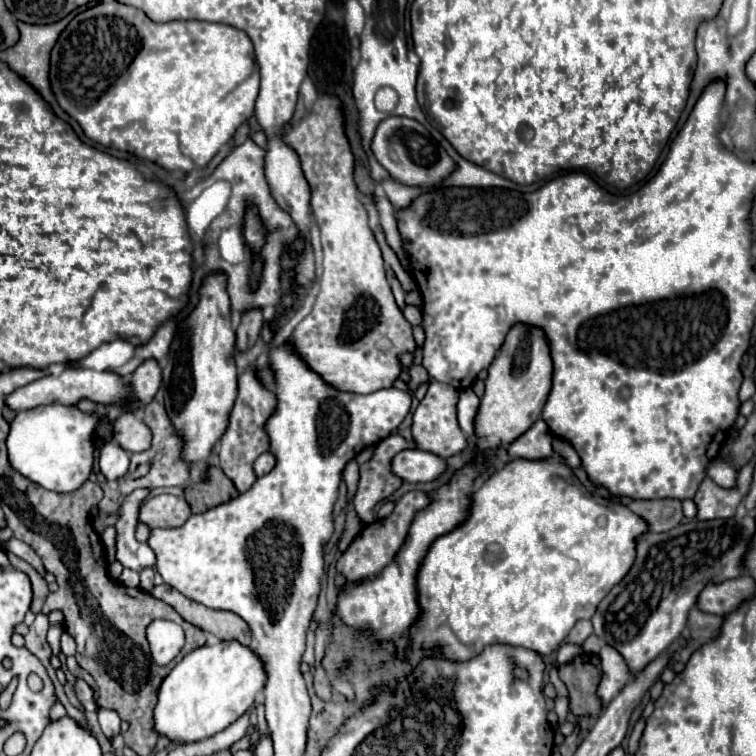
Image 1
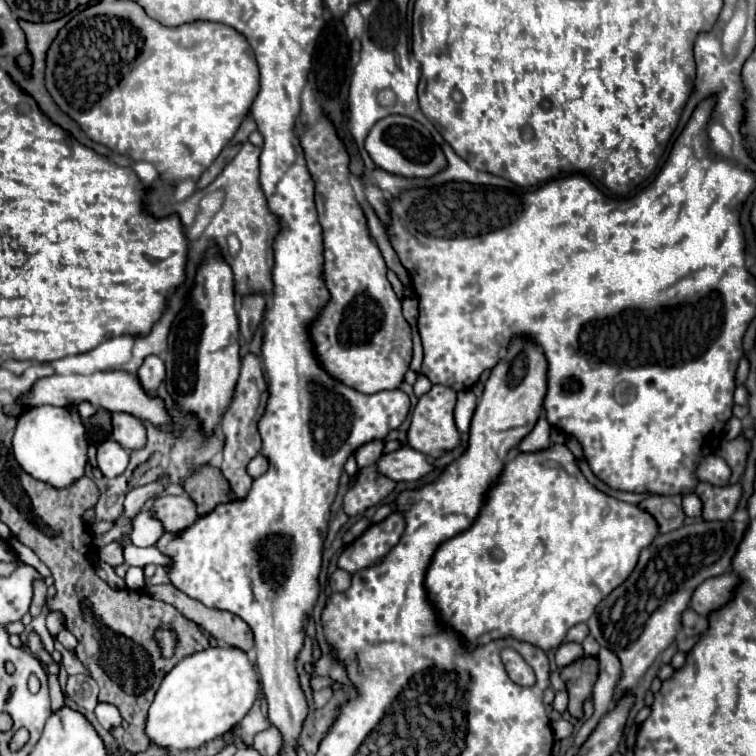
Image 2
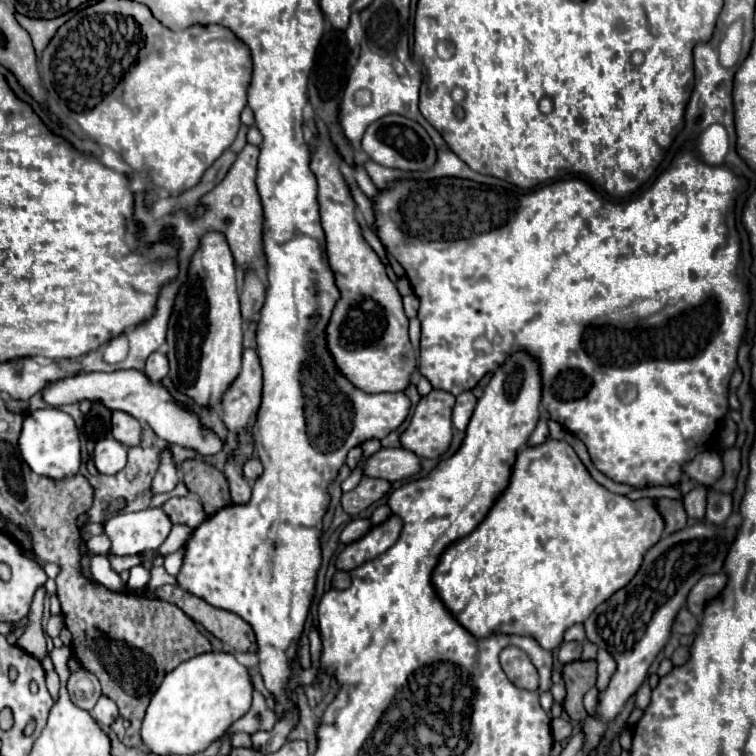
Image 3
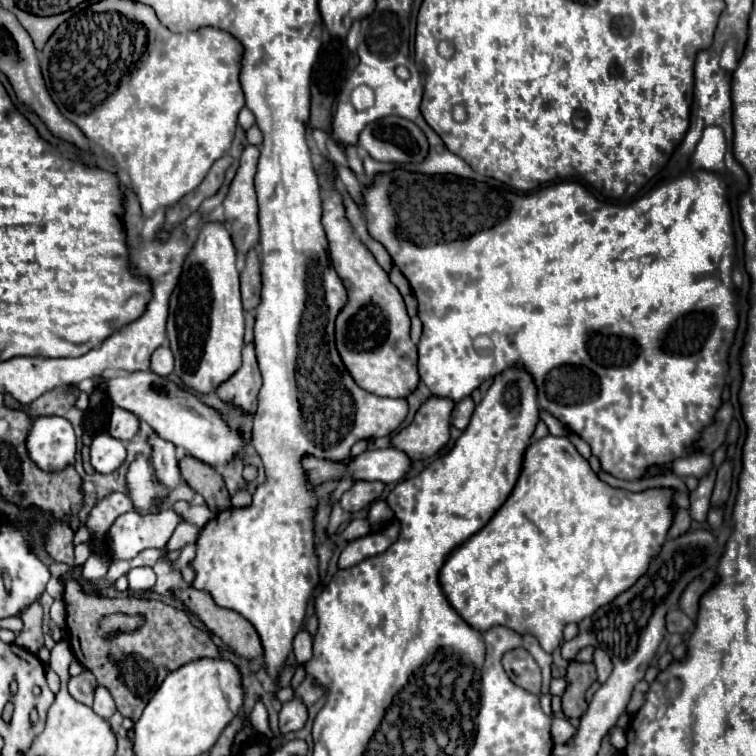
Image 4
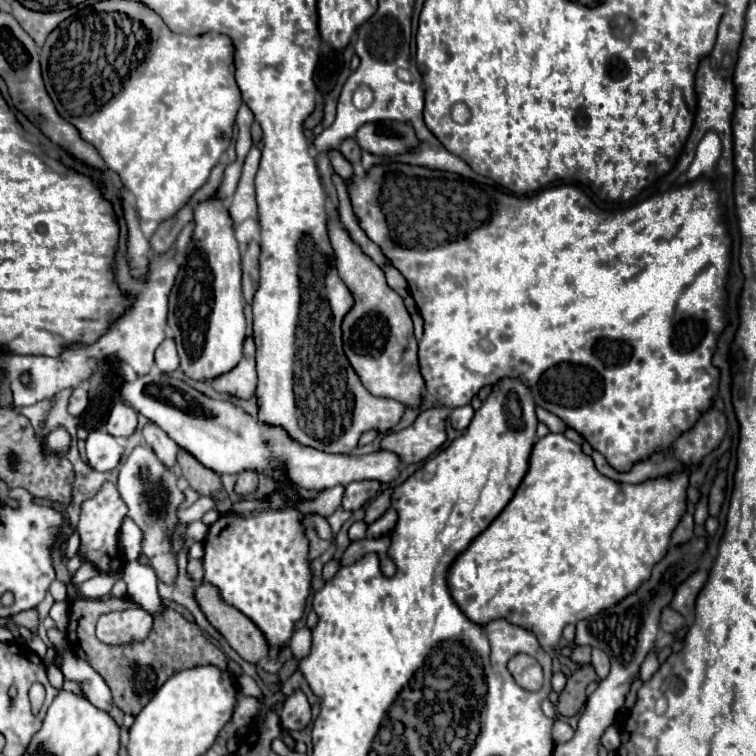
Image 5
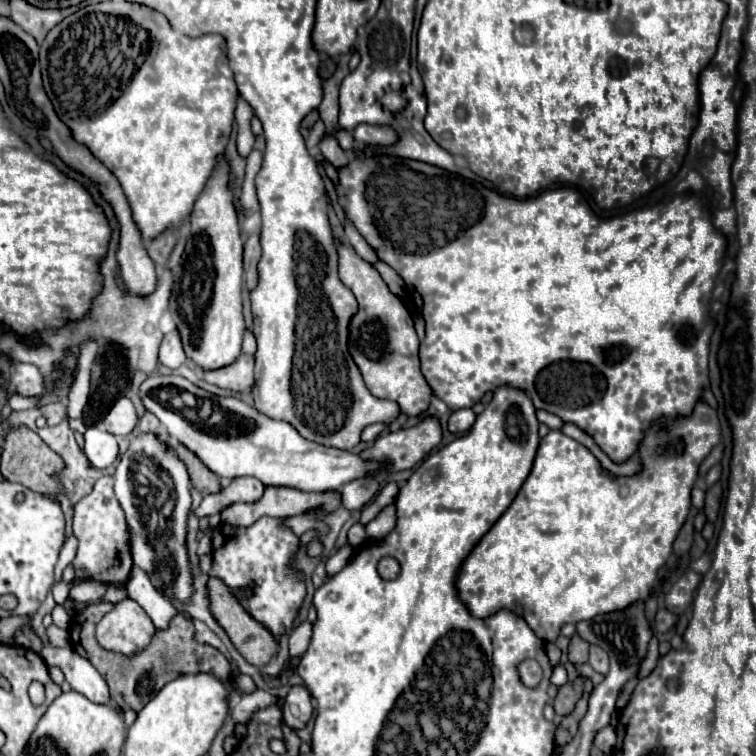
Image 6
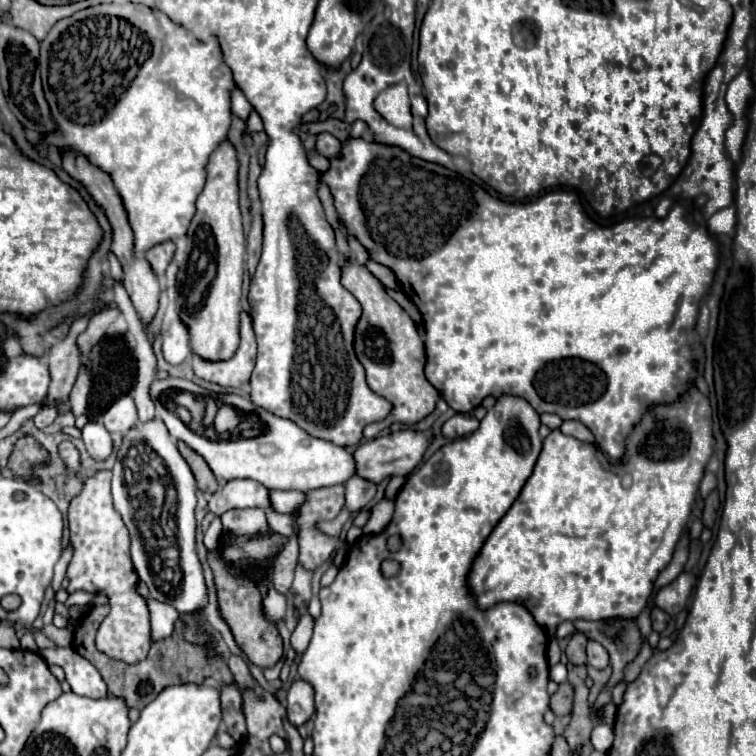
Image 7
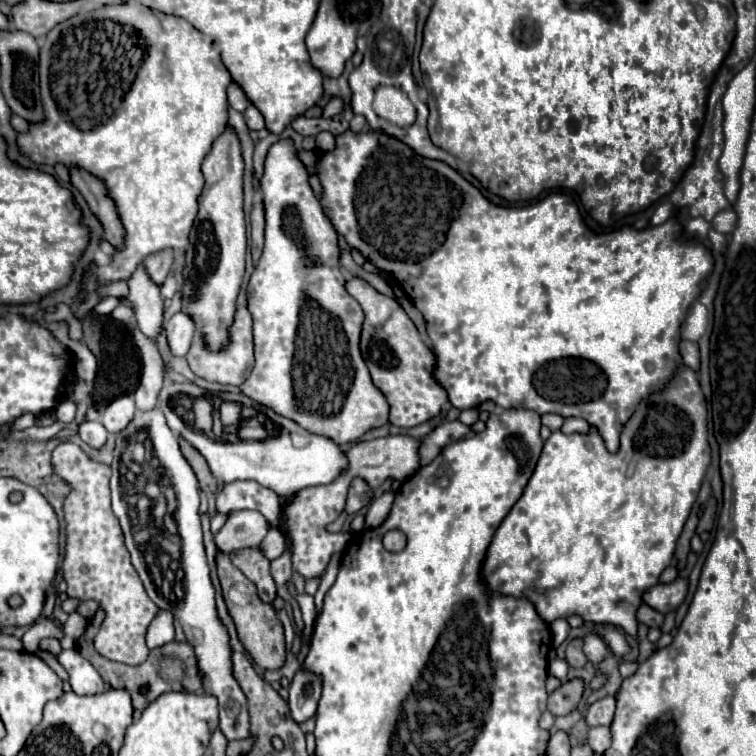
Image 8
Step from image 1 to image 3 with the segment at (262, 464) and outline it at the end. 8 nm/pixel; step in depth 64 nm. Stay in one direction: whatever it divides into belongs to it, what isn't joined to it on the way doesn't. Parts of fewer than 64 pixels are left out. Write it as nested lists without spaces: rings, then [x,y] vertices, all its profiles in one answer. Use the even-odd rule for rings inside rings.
[[[248,460],[246,464],[244,464],[244,476],[248,478],[248,480],[256,480],[260,474],[262,474],[262,464],[260,464],[260,460]]]

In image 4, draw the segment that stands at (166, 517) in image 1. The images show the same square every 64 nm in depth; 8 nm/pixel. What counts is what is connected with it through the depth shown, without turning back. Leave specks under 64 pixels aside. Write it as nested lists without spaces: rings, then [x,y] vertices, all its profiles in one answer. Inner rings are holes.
[[[176,502],[174,504],[174,510],[186,520],[186,522],[192,522],[192,524],[196,524],[196,526],[204,526],[204,524],[208,524],[208,520],[212,520],[216,514],[208,508],[208,506],[204,506],[204,504],[186,504],[186,502]]]

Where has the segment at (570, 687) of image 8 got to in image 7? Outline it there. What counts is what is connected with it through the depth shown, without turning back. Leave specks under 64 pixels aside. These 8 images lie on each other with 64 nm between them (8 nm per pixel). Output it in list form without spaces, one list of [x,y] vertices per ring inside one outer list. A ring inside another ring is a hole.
[[[570,682],[560,684],[558,692],[550,698],[550,708],[556,716],[566,716],[572,712],[572,702],[574,702],[574,686]]]

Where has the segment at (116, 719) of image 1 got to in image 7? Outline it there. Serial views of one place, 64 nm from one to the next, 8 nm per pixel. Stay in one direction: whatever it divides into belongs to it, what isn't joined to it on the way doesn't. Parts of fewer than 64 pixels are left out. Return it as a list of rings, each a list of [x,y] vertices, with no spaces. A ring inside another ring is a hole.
[[[48,648],[40,650],[40,656],[48,664],[58,664],[64,668],[72,692],[88,698],[104,698],[108,694],[100,672],[74,648]]]

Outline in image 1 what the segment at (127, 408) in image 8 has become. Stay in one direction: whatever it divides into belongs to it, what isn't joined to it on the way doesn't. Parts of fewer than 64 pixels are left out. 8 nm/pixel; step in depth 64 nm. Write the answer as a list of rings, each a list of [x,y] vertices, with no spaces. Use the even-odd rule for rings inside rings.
[[[120,412],[116,420],[112,422],[114,426],[114,440],[128,452],[144,452],[150,448],[150,428],[136,418],[132,412]]]

